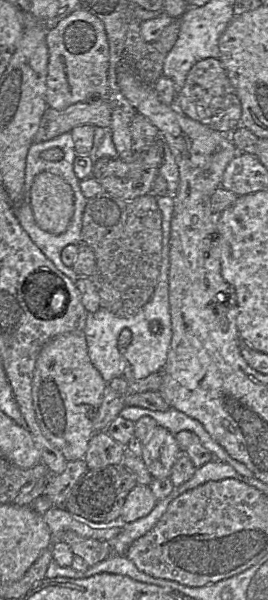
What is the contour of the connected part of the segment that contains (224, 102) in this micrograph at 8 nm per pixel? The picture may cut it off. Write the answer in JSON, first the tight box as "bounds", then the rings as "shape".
{"bounds":[172,58,241,134],"shape":[[[206,58],[193,65],[172,105],[189,118],[226,134],[241,125],[240,98],[220,60],[216,58]]]}

